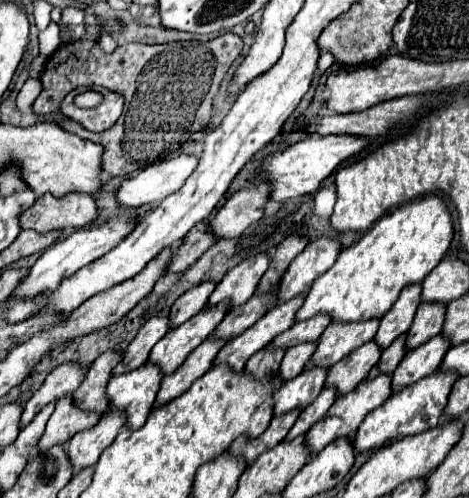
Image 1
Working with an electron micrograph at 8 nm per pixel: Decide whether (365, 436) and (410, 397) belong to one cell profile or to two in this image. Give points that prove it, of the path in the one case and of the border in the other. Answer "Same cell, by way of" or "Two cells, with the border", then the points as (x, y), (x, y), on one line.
Same cell, by way of (393, 423)

